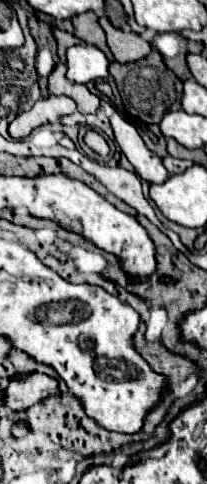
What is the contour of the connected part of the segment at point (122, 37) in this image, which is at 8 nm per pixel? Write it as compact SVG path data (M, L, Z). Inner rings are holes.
M106 16L100 18L100 26L104 28L106 38L108 38L108 46L110 46L112 54L118 62L122 62L122 64L136 62L136 60L150 54L152 46L142 36L138 36L134 32L128 32L128 30L114 28Z

